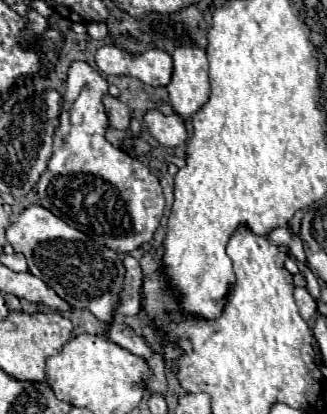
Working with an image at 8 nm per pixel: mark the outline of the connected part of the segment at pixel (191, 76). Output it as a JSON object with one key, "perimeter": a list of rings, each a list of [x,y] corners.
{"perimeter":[[[179,47],[173,53],[173,77],[167,85],[169,101],[173,105],[173,111],[183,119],[191,119],[203,105],[209,101],[209,63],[207,55],[199,47]]]}

